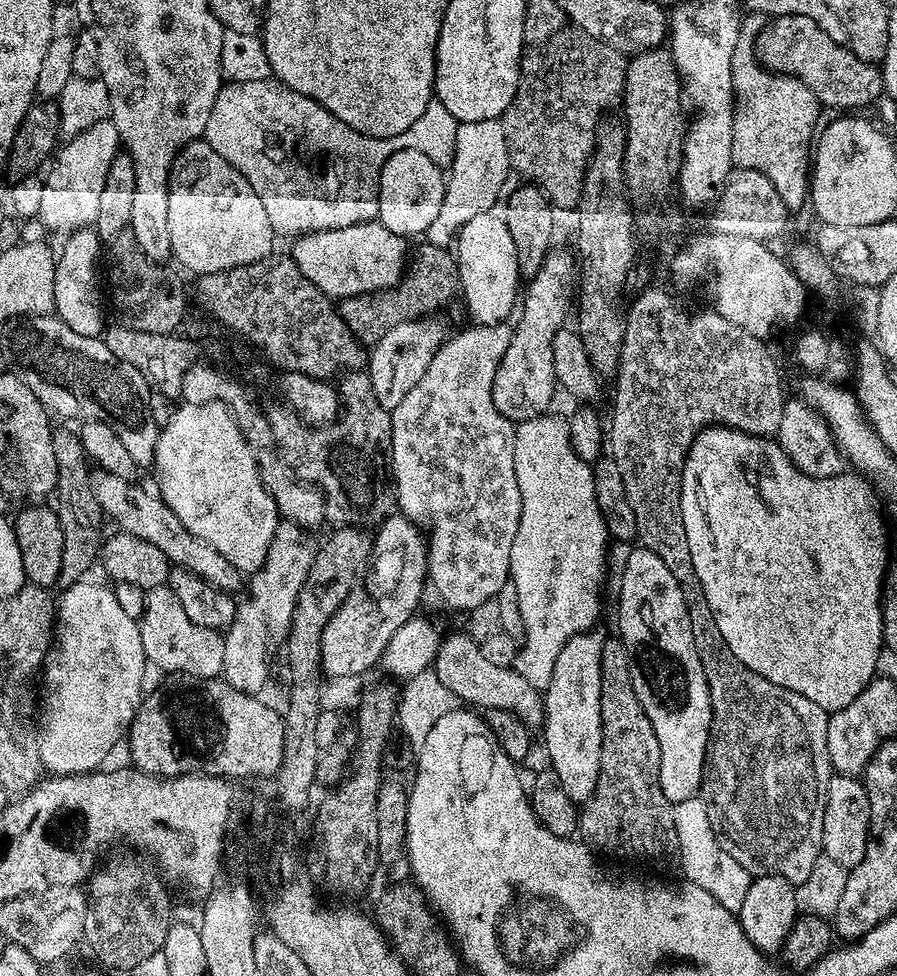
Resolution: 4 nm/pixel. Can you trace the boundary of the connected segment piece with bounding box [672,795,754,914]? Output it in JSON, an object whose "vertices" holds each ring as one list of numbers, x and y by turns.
{"vertices":[[694,795,688,800,673,804,674,830,678,834,680,855,678,864,684,867,683,879,694,886,702,886,713,898,718,898,726,910,739,914,742,910,742,901,746,898,746,890,750,890,754,876,747,872,722,846,716,841,714,830,710,826,708,811,699,795]]}

